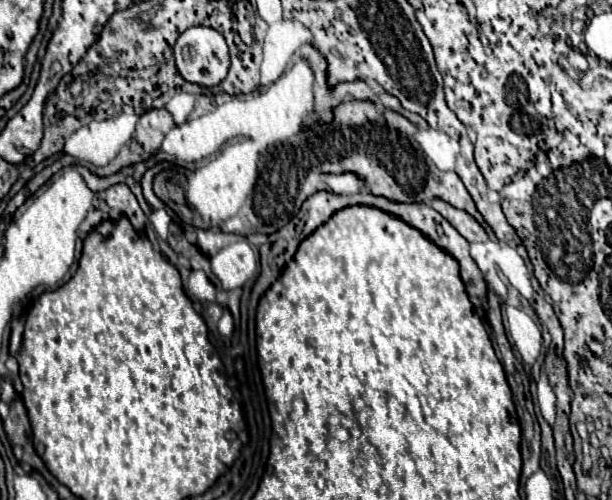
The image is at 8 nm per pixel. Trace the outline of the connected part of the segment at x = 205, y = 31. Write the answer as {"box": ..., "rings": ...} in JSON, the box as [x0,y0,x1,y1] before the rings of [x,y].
{"box":[174,26,230,86],"rings":[[[194,26],[180,34],[174,46],[174,58],[176,68],[188,82],[196,82],[200,86],[216,86],[228,72],[230,58],[228,58],[228,46],[220,32],[206,28],[206,26]]]}

